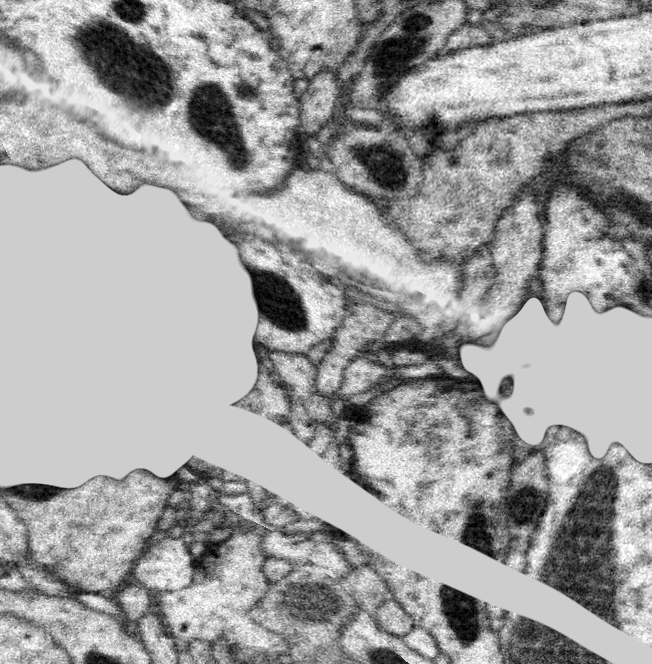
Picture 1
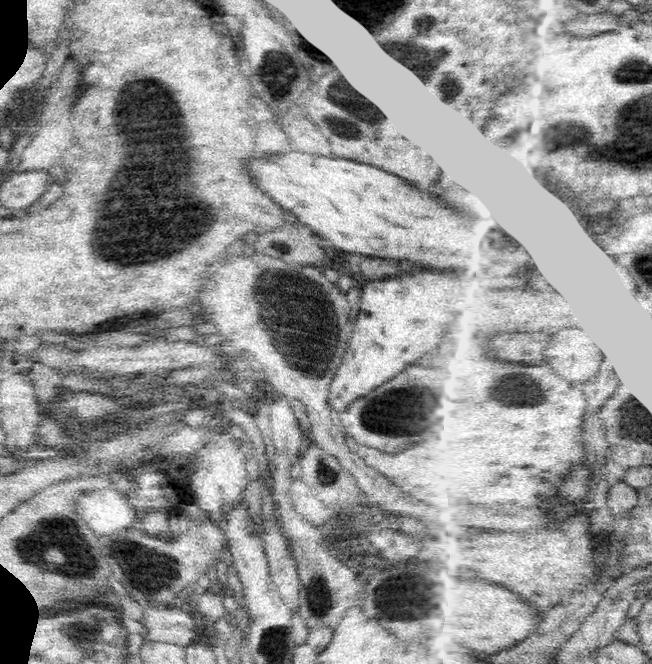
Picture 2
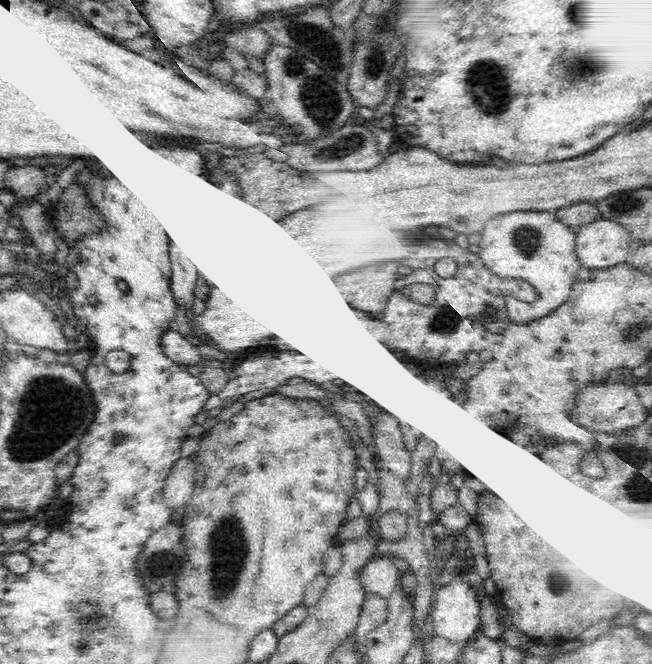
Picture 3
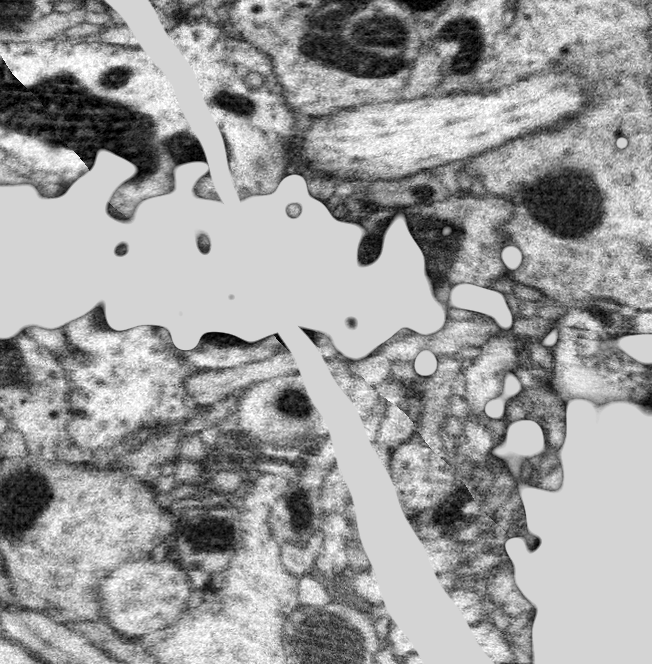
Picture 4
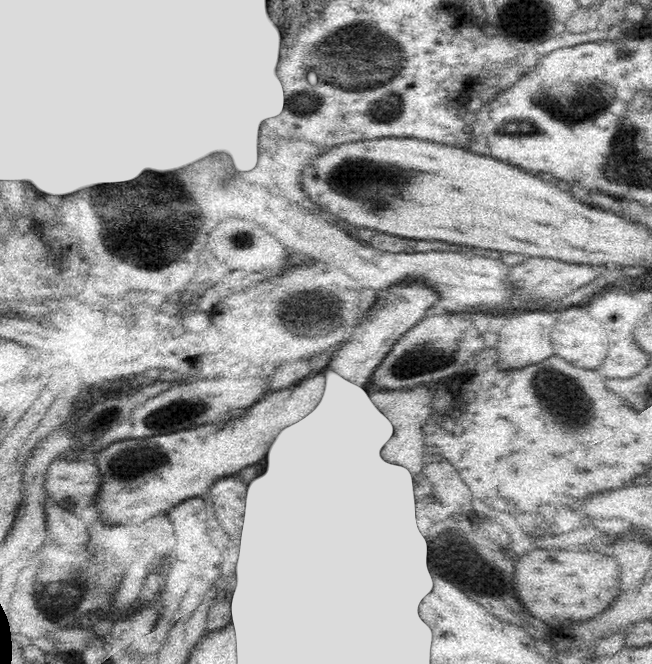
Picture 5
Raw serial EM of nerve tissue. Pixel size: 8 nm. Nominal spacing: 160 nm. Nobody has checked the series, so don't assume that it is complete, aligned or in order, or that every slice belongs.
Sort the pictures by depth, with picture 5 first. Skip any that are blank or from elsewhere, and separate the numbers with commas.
5, 2, 4, 1, 3

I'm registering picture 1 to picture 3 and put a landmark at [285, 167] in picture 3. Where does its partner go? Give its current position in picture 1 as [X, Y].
[452, 145]

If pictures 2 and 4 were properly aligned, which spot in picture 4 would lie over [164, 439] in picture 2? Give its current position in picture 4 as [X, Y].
[536, 399]

